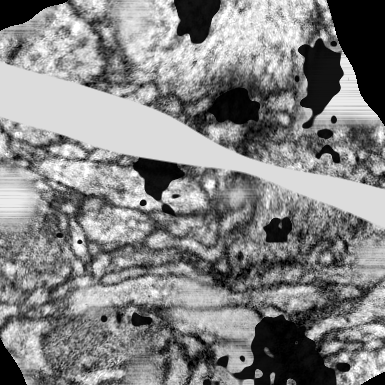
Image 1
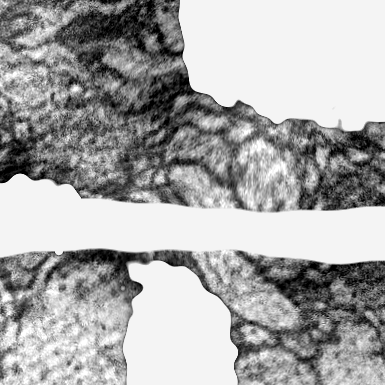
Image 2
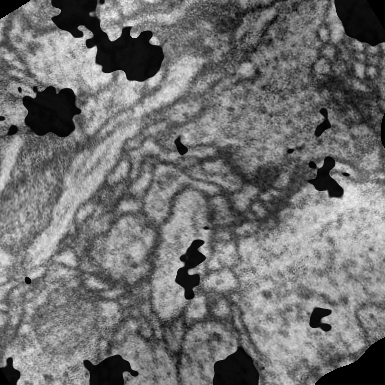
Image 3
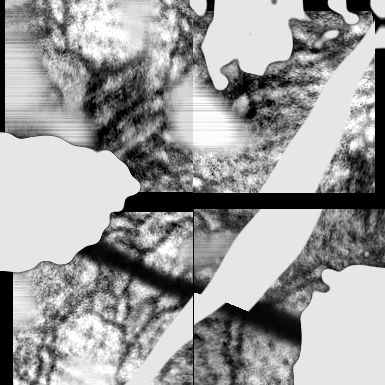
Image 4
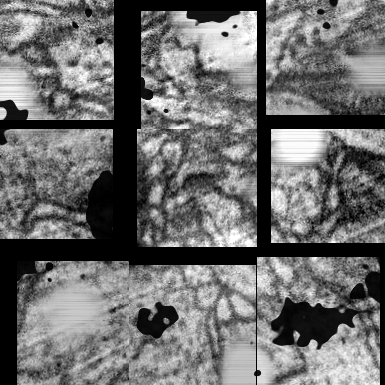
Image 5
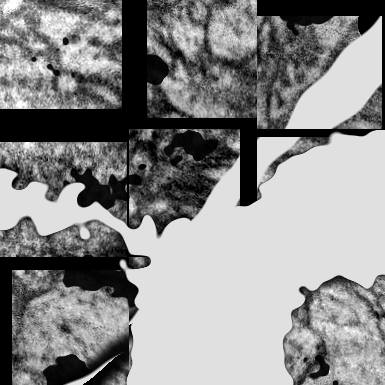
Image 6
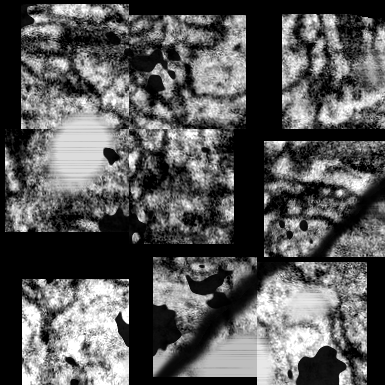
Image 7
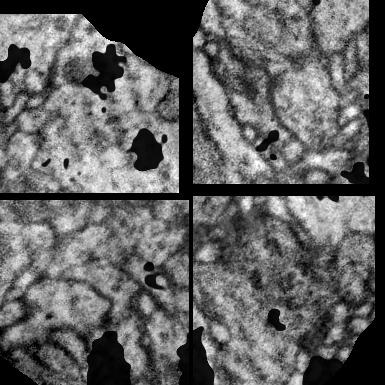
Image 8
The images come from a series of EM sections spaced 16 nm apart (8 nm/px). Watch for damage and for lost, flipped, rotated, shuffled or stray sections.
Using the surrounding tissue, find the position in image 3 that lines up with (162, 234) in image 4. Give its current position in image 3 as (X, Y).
(168, 208)

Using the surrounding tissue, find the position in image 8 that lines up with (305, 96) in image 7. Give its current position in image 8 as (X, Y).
(53, 264)

